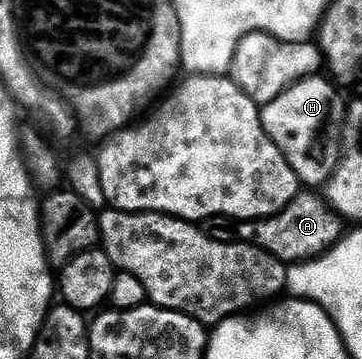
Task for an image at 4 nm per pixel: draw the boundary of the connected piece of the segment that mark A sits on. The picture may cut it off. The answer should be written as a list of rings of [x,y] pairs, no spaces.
[[[303,191],[295,198],[289,207],[278,213],[276,217],[264,217],[262,221],[236,221],[234,217],[213,217],[206,222],[205,231],[209,239],[217,239],[221,243],[239,241],[243,245],[255,245],[258,249],[269,251],[277,259],[284,263],[298,263],[300,261],[310,261],[311,258],[319,256],[320,253],[327,252],[331,246],[336,245],[345,233],[345,222],[322,196],[314,197],[314,192]]]

